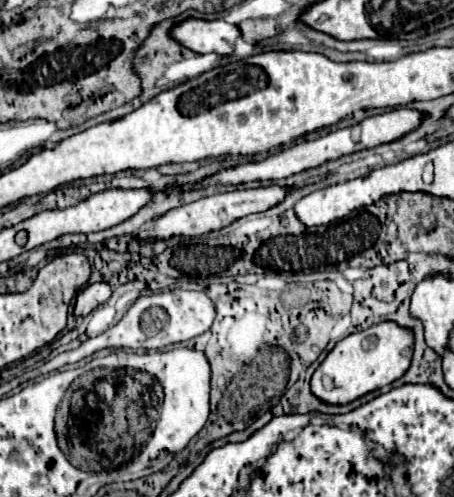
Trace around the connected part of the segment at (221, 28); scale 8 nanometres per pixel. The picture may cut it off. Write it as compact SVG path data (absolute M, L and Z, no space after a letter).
M186 19L178 23L172 31L174 39L184 47L196 53L218 53L230 55L234 51L236 39L242 35L240 29L222 19L202 21L202 19Z

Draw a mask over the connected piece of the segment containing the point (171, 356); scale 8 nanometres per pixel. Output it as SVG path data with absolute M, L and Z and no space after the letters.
M172 349L172 351L156 351L156 353L112 353L102 359L94 359L88 363L88 367L132 367L138 371L150 373L164 389L164 407L160 413L160 419L156 423L156 429L152 433L152 439L148 445L140 451L138 457L134 457L128 465L122 465L116 469L116 481L132 481L146 475L152 475L160 469L164 469L178 451L182 451L188 441L204 427L210 415L210 365L202 351L194 349Z

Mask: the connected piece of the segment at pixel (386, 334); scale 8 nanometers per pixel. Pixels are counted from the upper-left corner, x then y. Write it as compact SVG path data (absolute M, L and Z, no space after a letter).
M384 321L366 331L352 333L340 343L336 343L336 347L314 371L310 379L312 395L328 405L348 405L370 391L382 389L384 385L390 385L408 371L414 351L412 347L412 331L398 327L392 321Z

